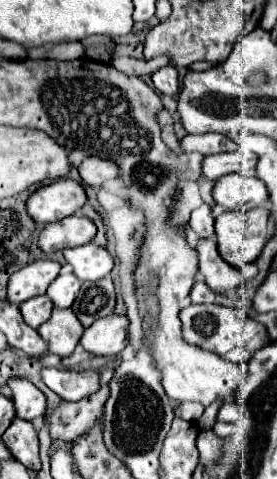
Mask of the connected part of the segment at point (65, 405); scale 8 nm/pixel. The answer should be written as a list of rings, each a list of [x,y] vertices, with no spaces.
[[[103,386],[99,392],[79,400],[79,402],[61,402],[53,412],[51,420],[51,438],[59,440],[79,440],[85,432],[91,432],[93,424],[99,420],[103,404],[109,396],[109,388]]]

